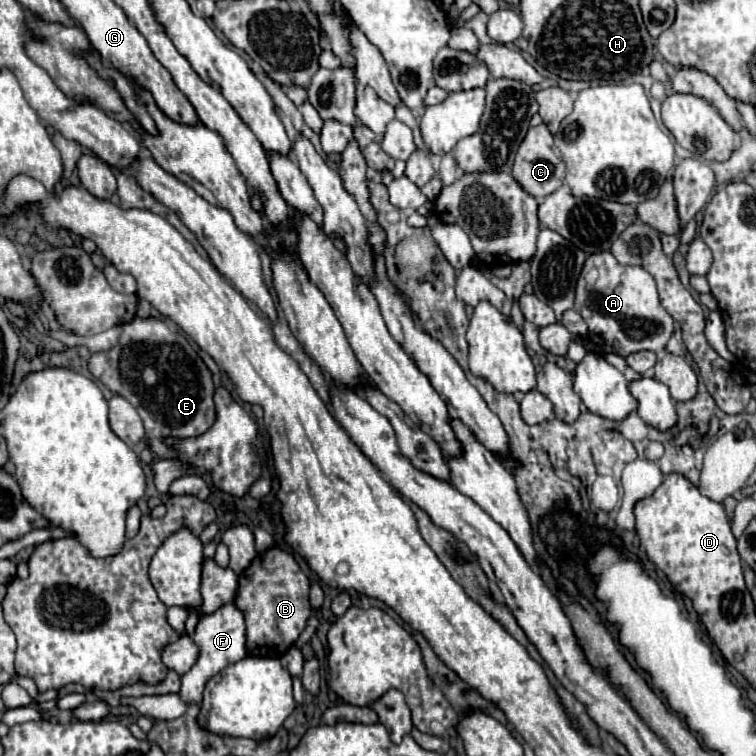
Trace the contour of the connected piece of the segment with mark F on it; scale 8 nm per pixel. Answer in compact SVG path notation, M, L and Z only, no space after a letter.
M230 603L230 605L220 607L212 615L200 617L196 625L194 643L198 645L198 661L188 673L182 675L182 687L178 693L184 703L202 703L202 691L204 691L206 681L214 677L216 673L220 673L224 667L238 663L246 657L246 625L244 625L242 613Z

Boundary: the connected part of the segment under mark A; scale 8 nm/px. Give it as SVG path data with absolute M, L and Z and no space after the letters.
M594 253L586 259L582 275L576 285L574 311L578 311L588 325L586 341L598 345L602 349L602 353L616 353L620 357L628 357L630 353L636 353L636 351L662 353L668 339L674 333L674 319L662 307L662 303L658 299L658 291L654 287L654 279L650 279L650 273L644 271L642 267L620 265L612 253Z

